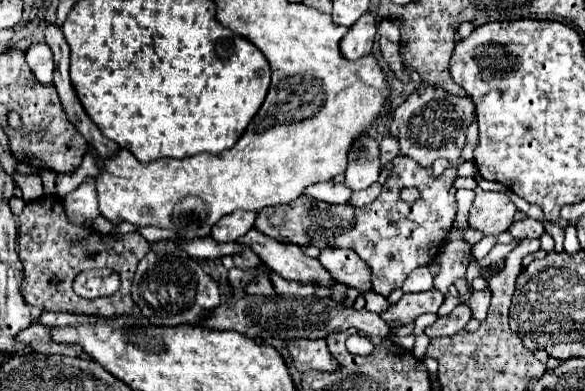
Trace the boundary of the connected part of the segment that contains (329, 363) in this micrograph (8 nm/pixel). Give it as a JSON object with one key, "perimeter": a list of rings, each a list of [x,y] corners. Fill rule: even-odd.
{"perimeter":[[[291,339],[287,343],[287,351],[293,357],[293,363],[299,373],[309,369],[315,371],[335,371],[339,365],[335,357],[329,353],[327,343],[323,339]]]}

